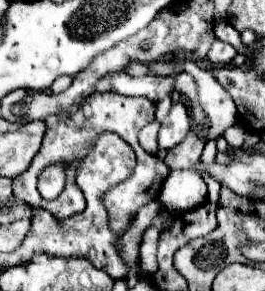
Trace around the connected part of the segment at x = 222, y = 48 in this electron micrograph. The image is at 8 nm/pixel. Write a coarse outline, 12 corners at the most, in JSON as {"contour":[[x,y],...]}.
{"contour":[[212,43],[208,59],[214,65],[230,65],[238,51],[230,43]]}

